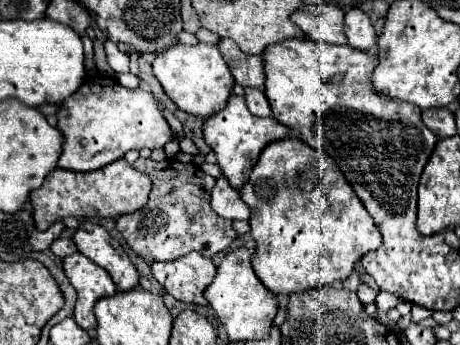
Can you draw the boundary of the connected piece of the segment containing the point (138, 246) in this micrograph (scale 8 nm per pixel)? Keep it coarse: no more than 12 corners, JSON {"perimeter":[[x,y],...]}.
{"perimeter":[[137,158],[149,202],[119,216],[153,264],[237,238],[209,204],[215,178],[193,164]]}

